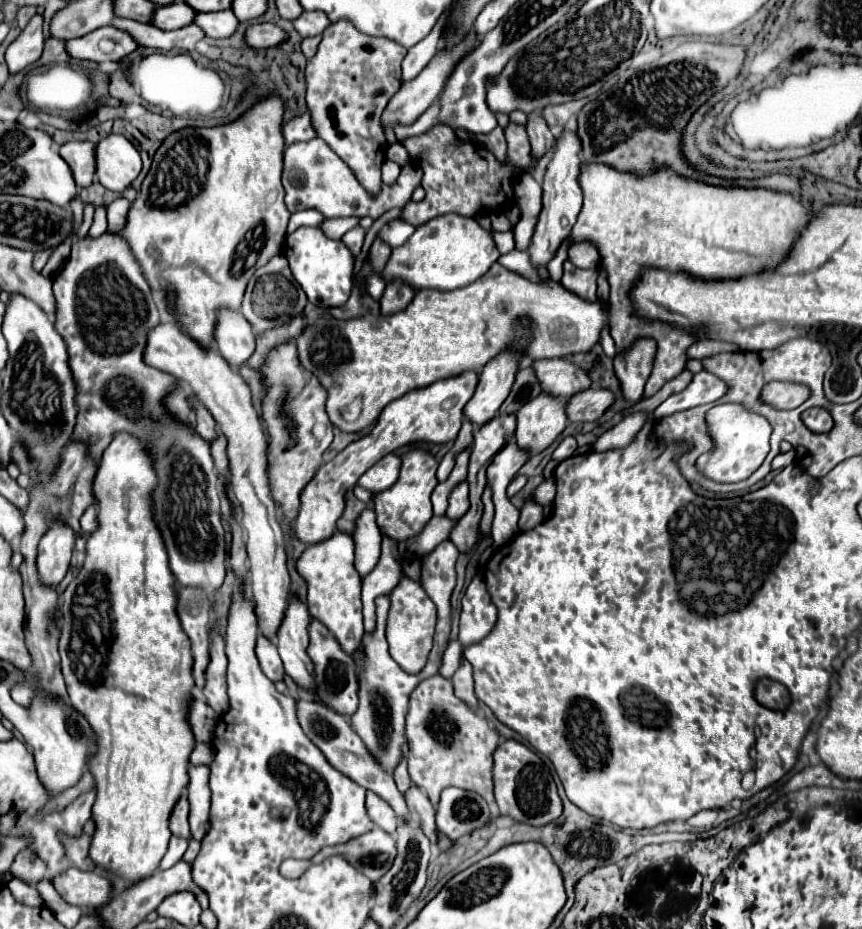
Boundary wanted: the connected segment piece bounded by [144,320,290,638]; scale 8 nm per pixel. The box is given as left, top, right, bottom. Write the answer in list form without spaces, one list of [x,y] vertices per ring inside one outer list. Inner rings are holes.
[[[164,320],[148,332],[144,362],[152,368],[160,368],[166,374],[172,374],[174,378],[178,378],[178,382],[186,382],[188,390],[198,398],[198,402],[204,408],[208,408],[208,412],[220,426],[220,432],[228,440],[230,488],[242,510],[240,522],[246,532],[246,552],[248,568],[252,574],[252,596],[258,612],[258,628],[264,636],[274,638],[282,622],[284,608],[288,604],[290,574],[286,568],[284,530],[280,526],[278,506],[270,494],[266,456],[268,440],[264,434],[264,426],[258,418],[258,412],[254,410],[252,392],[244,378],[228,366],[228,362],[218,354],[218,350],[200,348],[172,320]]]

